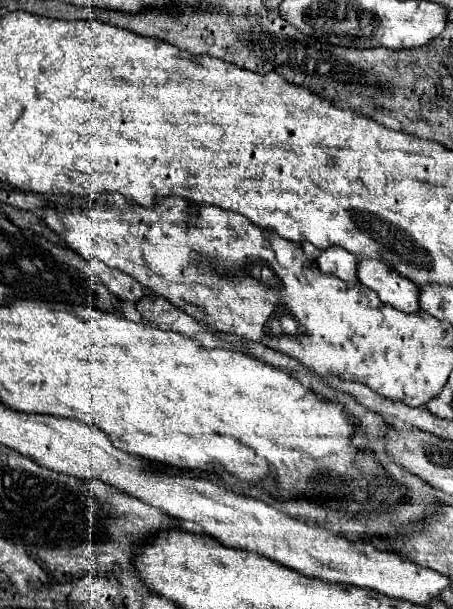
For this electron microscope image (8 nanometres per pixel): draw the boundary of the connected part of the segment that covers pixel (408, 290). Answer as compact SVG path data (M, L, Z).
M371 258L359 260L357 280L367 288L373 288L373 292L377 292L381 300L385 300L385 304L393 304L393 308L401 308L401 312L419 310L417 286L381 260L371 260Z

